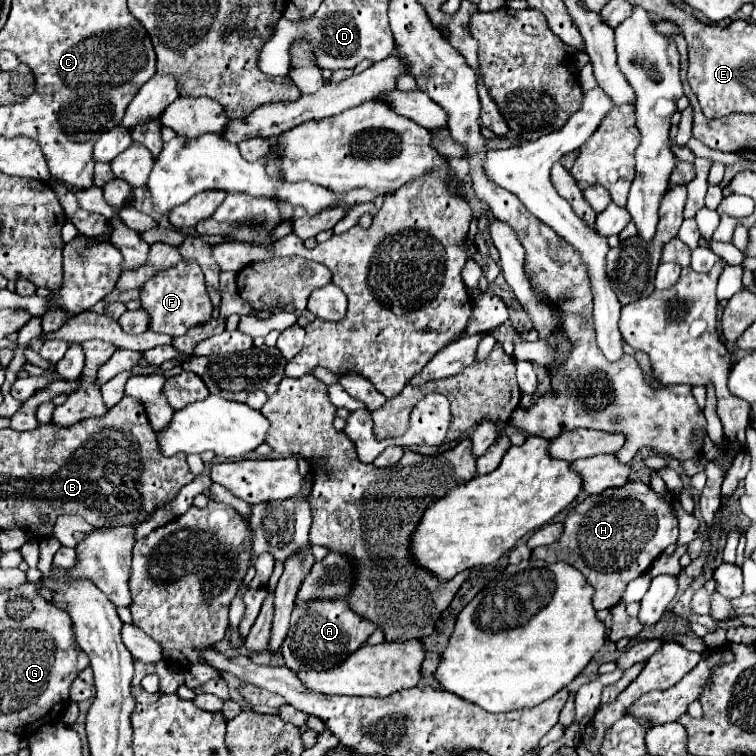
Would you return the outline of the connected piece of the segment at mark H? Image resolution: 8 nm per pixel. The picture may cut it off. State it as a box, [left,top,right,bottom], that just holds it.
[530,482,678,610]

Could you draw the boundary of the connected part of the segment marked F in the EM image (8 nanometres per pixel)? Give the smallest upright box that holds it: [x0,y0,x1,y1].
[140,260,212,336]

